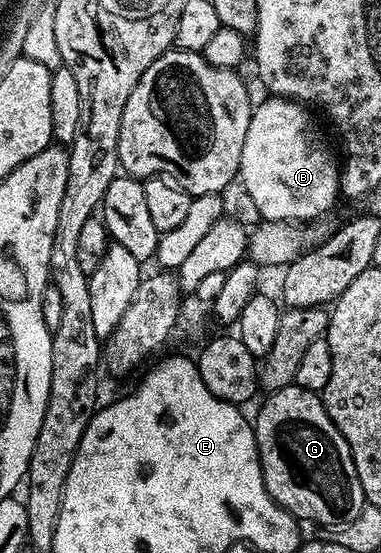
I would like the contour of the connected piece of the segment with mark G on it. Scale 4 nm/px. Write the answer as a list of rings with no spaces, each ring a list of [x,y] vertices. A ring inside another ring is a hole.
[[[294,384],[272,390],[266,397],[253,425],[271,499],[304,523],[316,522],[319,528],[340,528],[357,519],[365,505],[361,480],[357,480],[349,444],[327,415],[322,397]]]

